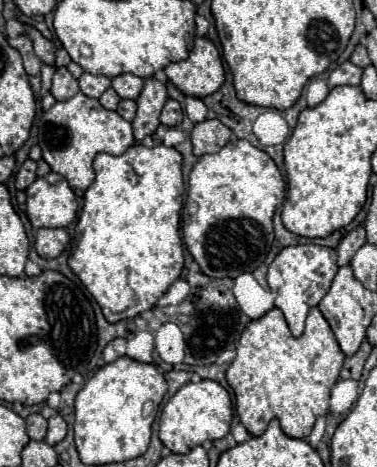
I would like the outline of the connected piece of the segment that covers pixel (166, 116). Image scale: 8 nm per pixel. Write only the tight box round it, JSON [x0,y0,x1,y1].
[161,100,183,126]

